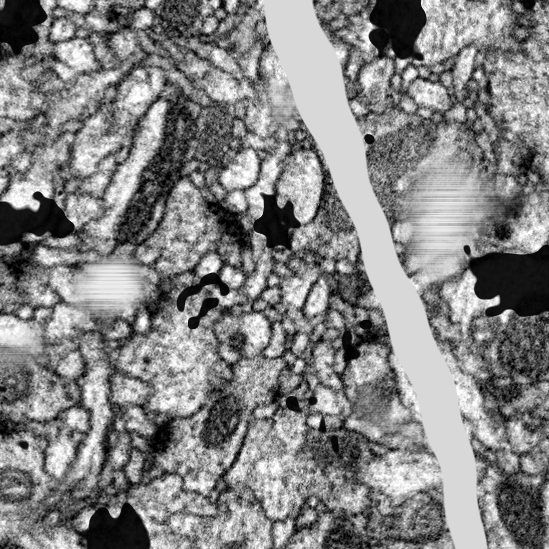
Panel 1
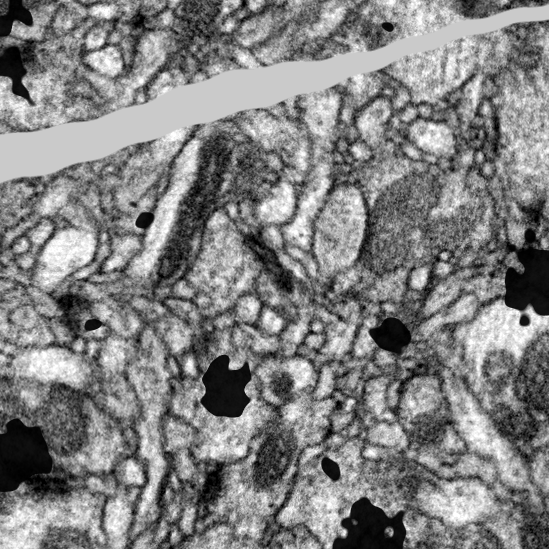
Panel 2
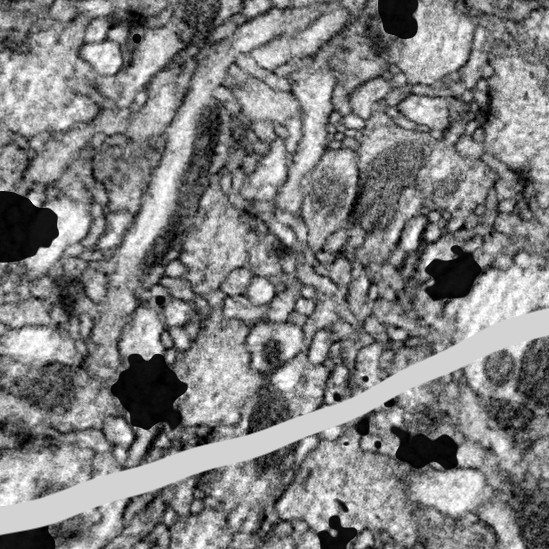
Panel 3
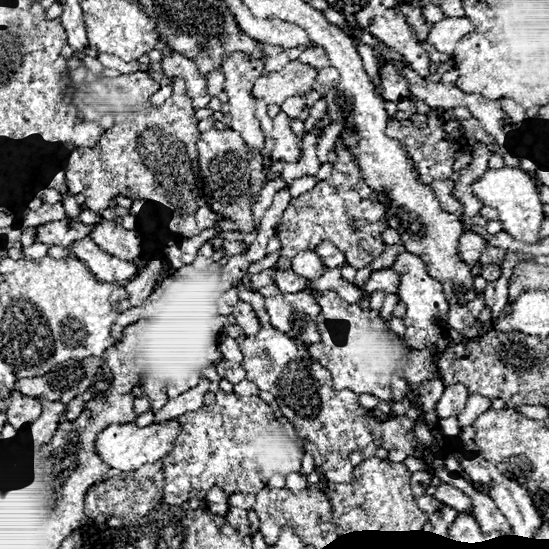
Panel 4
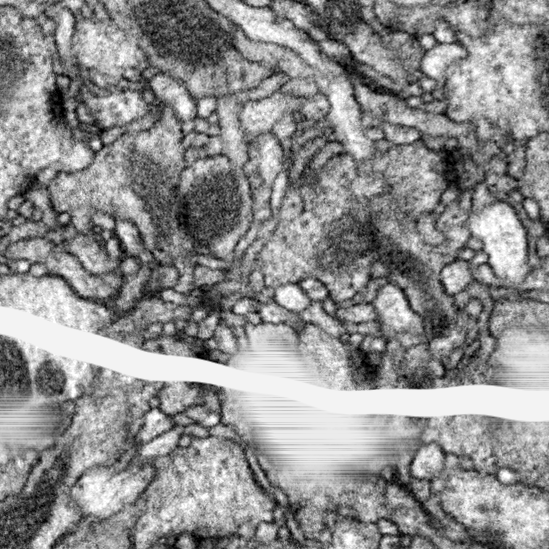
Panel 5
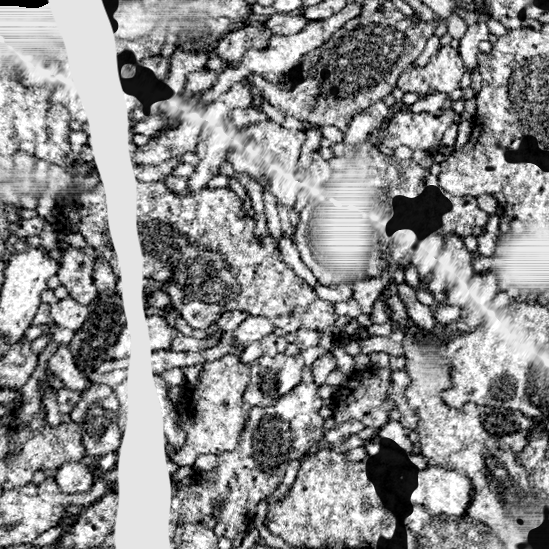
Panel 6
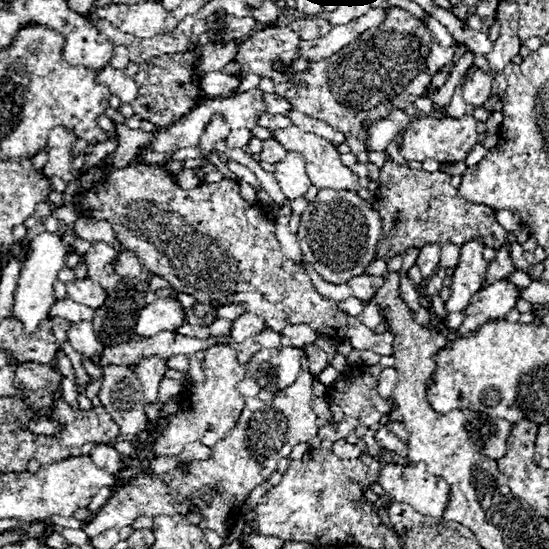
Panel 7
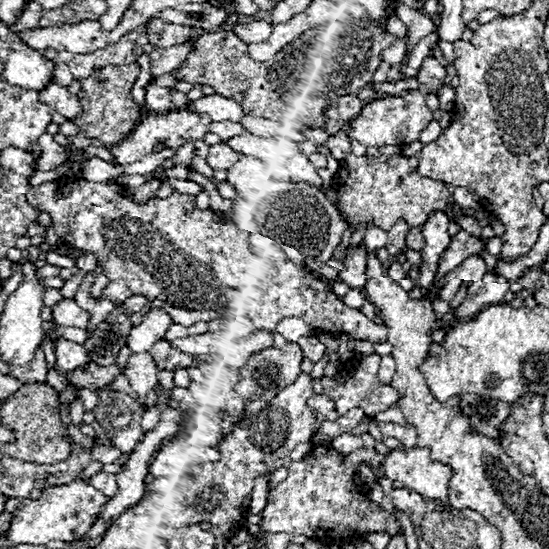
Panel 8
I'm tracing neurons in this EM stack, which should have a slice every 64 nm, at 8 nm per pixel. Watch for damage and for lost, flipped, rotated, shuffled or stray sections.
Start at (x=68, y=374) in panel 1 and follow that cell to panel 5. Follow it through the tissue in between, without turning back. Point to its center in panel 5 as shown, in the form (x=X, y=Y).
(x=439, y=347)

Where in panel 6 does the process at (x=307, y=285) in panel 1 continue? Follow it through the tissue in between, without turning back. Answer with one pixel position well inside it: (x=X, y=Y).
(x=273, y=437)

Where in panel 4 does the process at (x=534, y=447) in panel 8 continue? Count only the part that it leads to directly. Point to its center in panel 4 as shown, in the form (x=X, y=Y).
(x=39, y=433)

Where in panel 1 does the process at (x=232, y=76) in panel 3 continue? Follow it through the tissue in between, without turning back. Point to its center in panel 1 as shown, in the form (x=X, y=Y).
(x=188, y=62)

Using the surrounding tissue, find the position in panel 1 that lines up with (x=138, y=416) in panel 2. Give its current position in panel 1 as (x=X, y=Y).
(x=82, y=372)

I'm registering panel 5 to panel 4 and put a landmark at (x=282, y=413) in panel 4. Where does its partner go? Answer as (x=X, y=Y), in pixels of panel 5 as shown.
(x=256, y=460)

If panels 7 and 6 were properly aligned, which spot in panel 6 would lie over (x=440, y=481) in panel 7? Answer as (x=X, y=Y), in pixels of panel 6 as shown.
(x=454, y=476)

